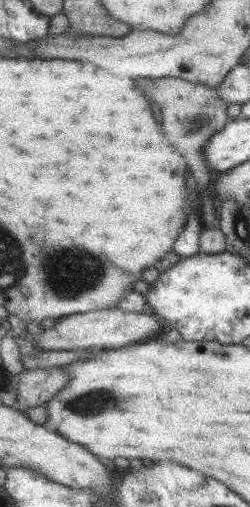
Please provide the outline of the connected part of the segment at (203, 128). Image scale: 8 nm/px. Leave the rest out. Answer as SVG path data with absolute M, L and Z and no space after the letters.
M164 77L160 79L138 78L136 86L142 88L146 98L154 102L162 112L162 132L168 140L168 144L182 154L186 164L190 166L192 176L198 180L198 184L204 188L206 184L212 186L210 169L204 161L204 146L214 132L220 132L230 121L226 115L226 102L216 95L214 87L202 84L191 84L188 81Z

